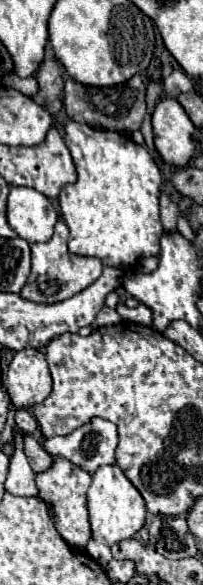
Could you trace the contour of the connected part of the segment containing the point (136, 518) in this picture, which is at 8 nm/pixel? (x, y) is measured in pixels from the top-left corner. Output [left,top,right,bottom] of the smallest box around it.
[86,465,146,563]

